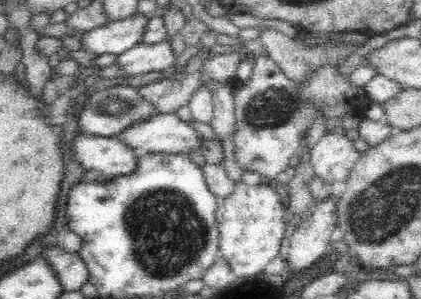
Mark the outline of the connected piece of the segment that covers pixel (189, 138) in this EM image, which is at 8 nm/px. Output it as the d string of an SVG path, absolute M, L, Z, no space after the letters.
M174 112L142 117L115 137L125 147L132 148L138 158L154 153L188 154L202 147L201 135Z

